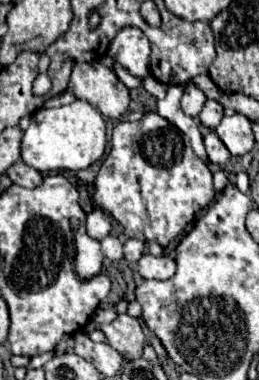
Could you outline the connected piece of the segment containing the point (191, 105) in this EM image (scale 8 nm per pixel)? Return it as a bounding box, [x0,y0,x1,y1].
[182,84,206,118]

